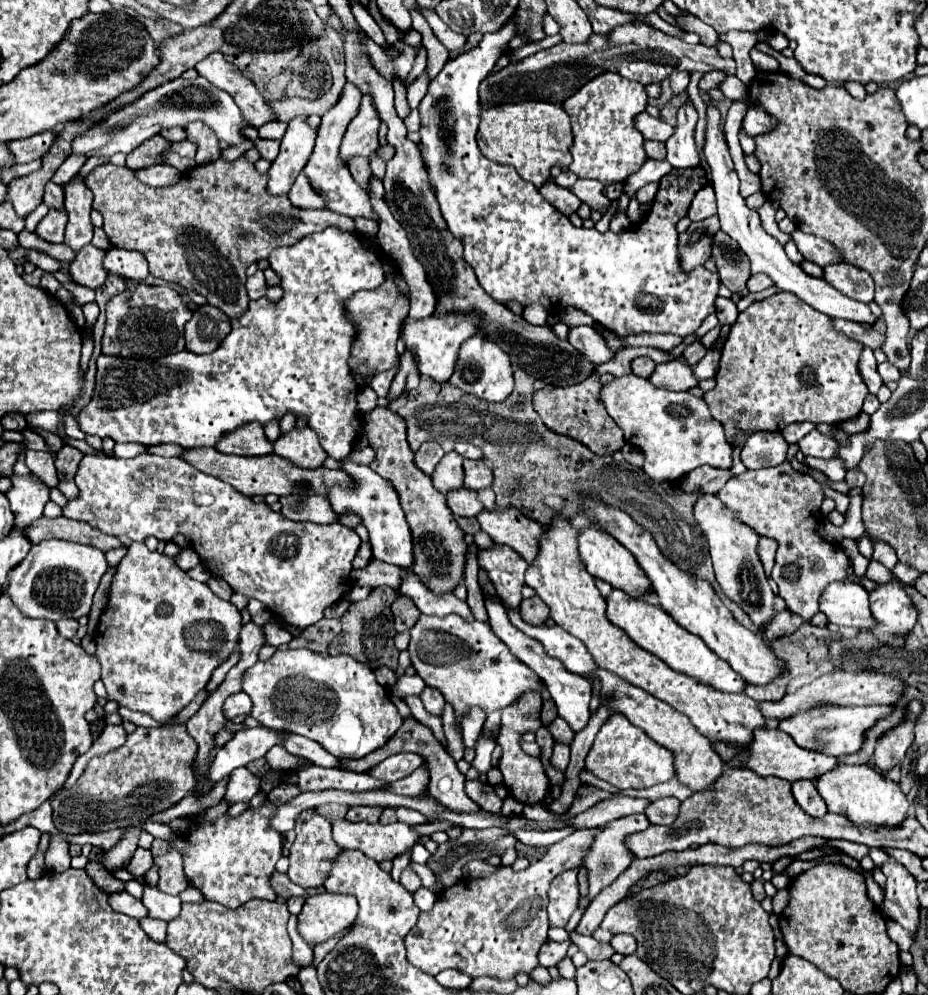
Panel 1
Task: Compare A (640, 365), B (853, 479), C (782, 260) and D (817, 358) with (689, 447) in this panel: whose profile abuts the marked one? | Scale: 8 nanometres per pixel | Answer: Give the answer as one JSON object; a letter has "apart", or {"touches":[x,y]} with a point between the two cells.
{"A":{"touches":[639,376]},"B":"apart","C":"apart","D":{"touches":[719,421]}}

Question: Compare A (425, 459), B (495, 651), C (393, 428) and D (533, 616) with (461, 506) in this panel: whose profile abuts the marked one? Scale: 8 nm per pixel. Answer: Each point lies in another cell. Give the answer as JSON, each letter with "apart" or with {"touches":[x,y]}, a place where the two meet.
{"A":"apart","B":"apart","C":{"touches":[449,506]},"D":"apart"}

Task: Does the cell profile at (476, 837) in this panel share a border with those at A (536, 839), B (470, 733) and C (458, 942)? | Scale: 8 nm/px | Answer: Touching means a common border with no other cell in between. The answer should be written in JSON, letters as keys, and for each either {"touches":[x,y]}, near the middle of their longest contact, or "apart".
{"A":{"touches":[515,836]},"B":"apart","C":{"touches":[454,883]}}

